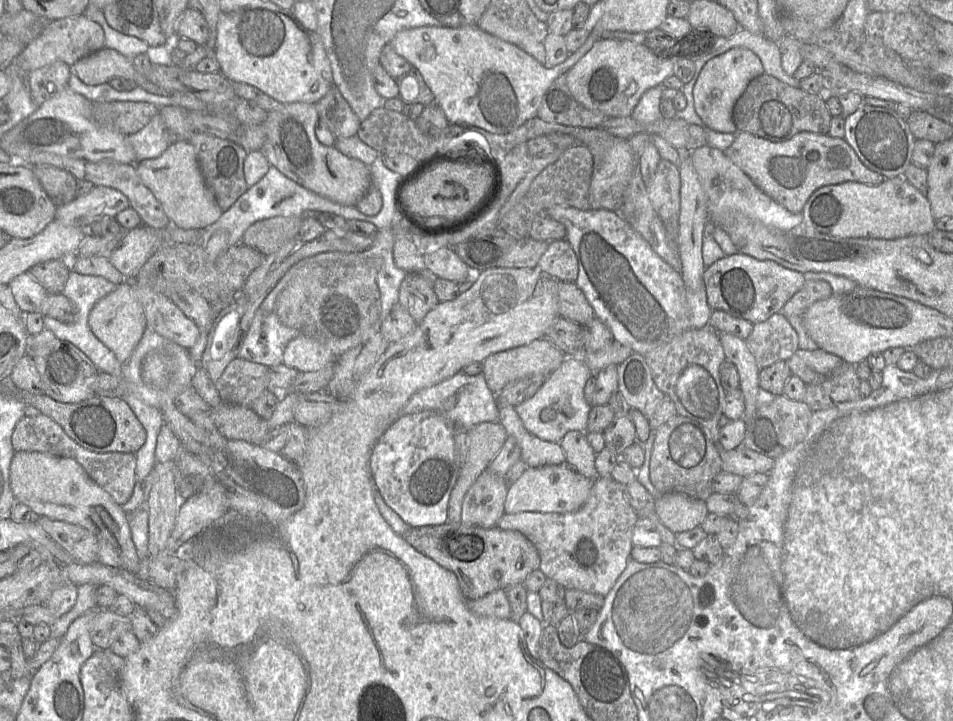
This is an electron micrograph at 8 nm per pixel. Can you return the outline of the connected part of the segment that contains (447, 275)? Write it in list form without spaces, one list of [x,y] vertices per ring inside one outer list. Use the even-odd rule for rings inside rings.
[[[442,247],[423,255],[426,269],[438,278],[458,284],[465,282],[469,276],[469,267],[457,255],[453,248]]]

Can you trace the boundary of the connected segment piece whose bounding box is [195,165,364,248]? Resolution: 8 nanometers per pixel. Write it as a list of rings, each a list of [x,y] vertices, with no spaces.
[[[271,165],[265,176],[249,187],[214,224],[202,229],[201,237],[195,244],[205,248],[209,238],[216,231],[224,230],[227,233],[228,246],[235,245],[241,243],[246,229],[259,220],[277,216],[301,216],[305,212],[329,212],[341,216],[345,220],[364,219],[364,214],[355,206],[342,205],[320,196],[289,179]]]

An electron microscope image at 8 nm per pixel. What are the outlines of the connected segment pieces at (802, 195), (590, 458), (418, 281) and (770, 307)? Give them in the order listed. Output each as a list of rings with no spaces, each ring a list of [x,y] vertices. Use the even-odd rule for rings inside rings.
[[[803,131],[792,138],[773,142],[748,132],[737,132],[736,138],[724,153],[769,197],[793,213],[802,212],[810,195],[820,187],[841,184],[848,181],[879,185],[883,175],[867,168],[858,158],[852,147],[844,138],[835,138],[827,134]]]
[[[569,431],[560,441],[566,463],[586,478],[596,480],[598,473],[595,468],[596,452],[586,439],[586,432]]]
[[[408,273],[399,289],[398,303],[403,306],[419,324],[439,300],[432,283],[419,273]]]
[[[740,252],[717,260],[705,268],[703,274],[707,303],[712,311],[724,311],[752,324],[763,322],[773,314],[780,313],[805,282],[804,273],[787,269],[772,260],[758,260]]]

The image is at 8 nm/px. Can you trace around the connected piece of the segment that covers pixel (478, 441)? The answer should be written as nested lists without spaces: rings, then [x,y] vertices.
[[[499,421],[482,422],[468,431],[468,454],[450,495],[446,522],[460,522],[465,494],[488,468],[507,438],[508,434]]]

